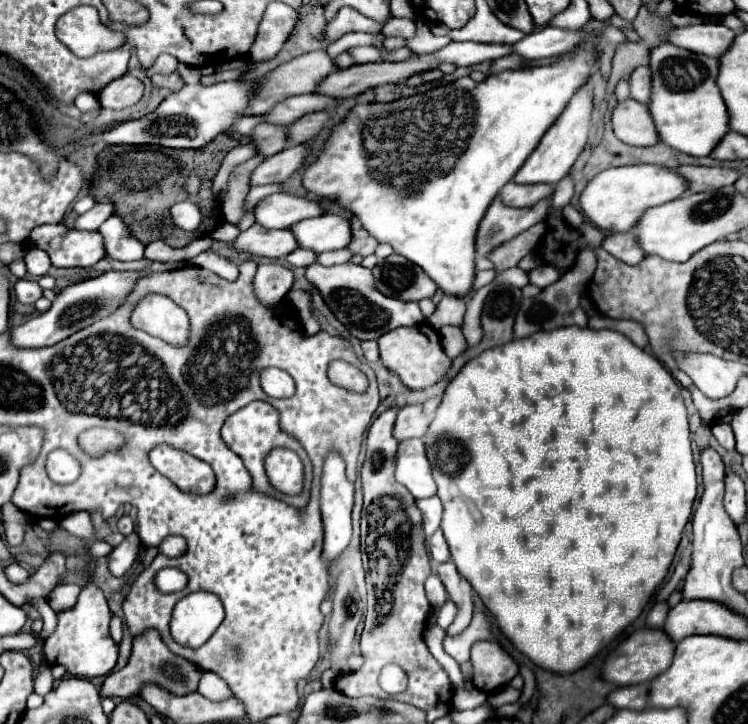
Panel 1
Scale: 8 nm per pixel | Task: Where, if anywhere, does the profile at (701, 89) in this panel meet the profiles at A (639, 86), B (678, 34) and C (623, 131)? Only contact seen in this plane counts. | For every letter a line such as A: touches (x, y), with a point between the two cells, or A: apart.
A: touches (651, 83)
B: touches (693, 51)
C: touches (653, 122)

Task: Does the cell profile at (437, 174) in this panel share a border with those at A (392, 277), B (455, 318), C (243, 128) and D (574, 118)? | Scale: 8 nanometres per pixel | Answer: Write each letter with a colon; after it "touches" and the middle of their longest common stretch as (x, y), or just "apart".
A: touches (419, 266)
B: touches (456, 295)
C: apart
D: touches (548, 128)

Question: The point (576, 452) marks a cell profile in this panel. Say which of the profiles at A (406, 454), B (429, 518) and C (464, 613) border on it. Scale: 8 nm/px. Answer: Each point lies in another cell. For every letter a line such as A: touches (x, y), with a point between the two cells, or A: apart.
A: touches (430, 465)
B: touches (443, 509)
C: touches (462, 576)

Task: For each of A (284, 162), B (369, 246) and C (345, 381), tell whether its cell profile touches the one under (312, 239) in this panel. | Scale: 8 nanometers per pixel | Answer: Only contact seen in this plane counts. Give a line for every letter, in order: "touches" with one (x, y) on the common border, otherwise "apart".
A: apart
B: touches (351, 233)
C: apart

